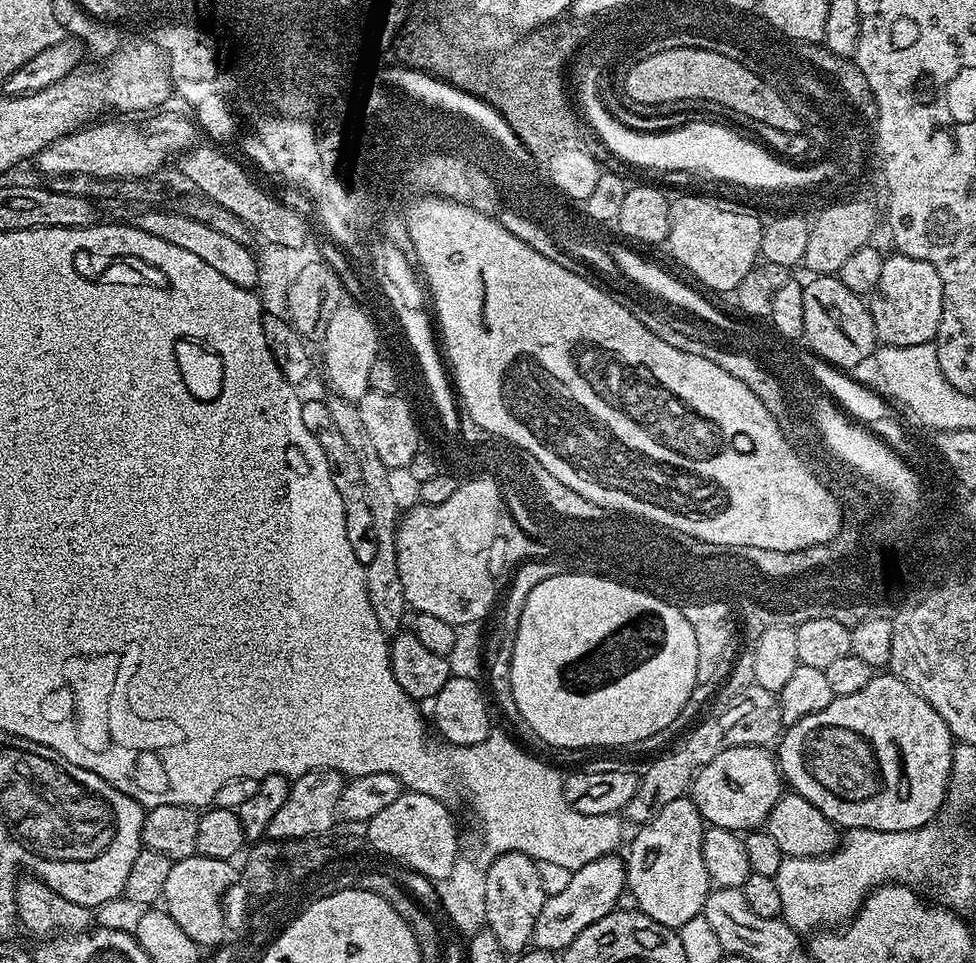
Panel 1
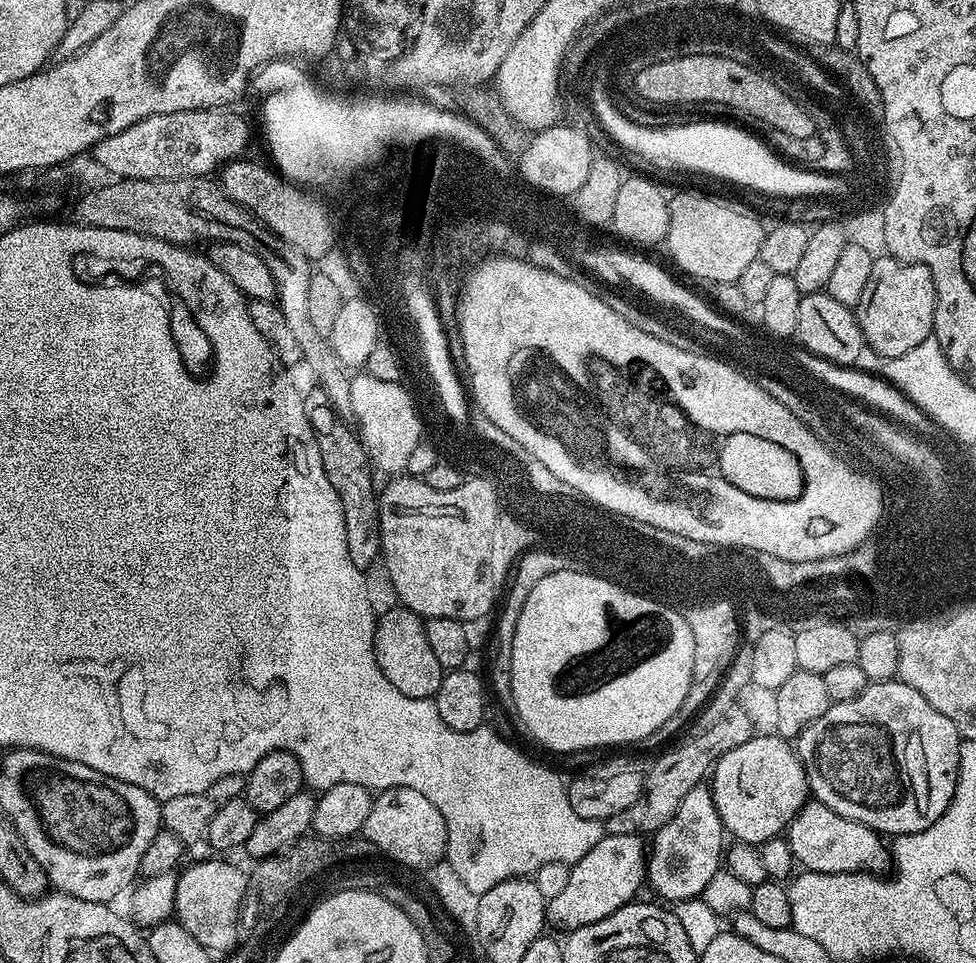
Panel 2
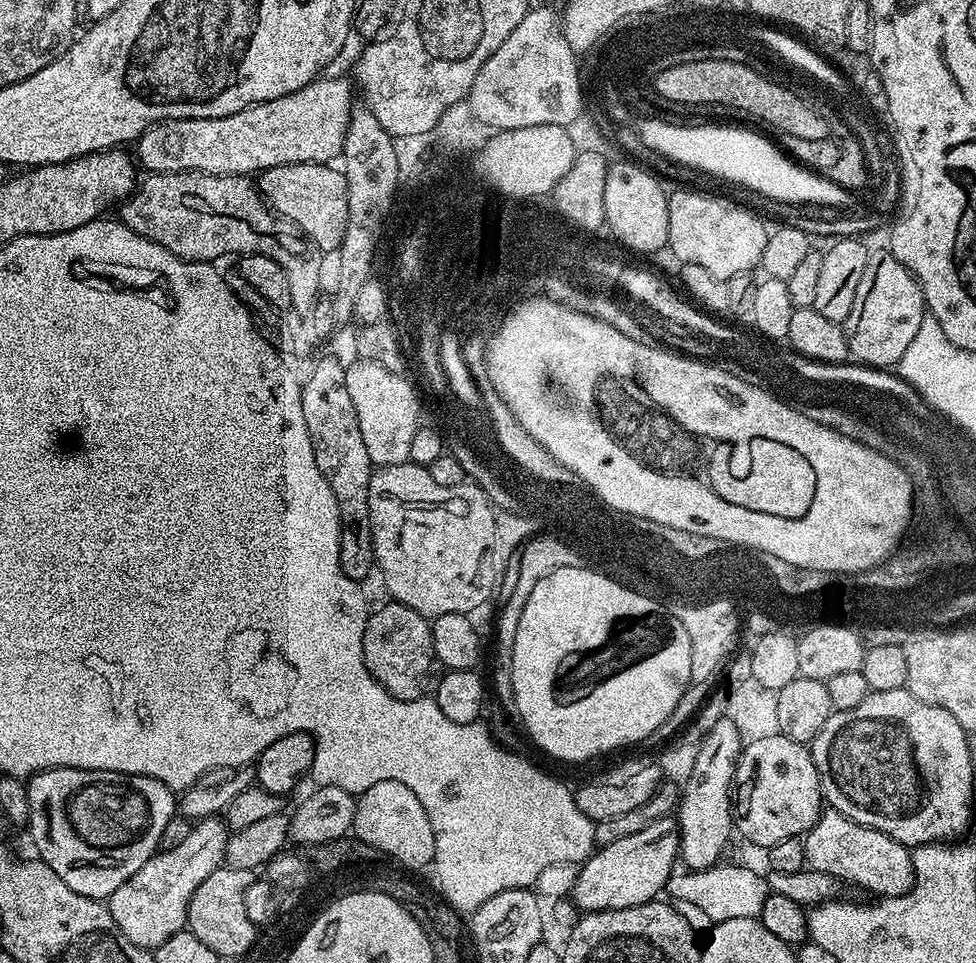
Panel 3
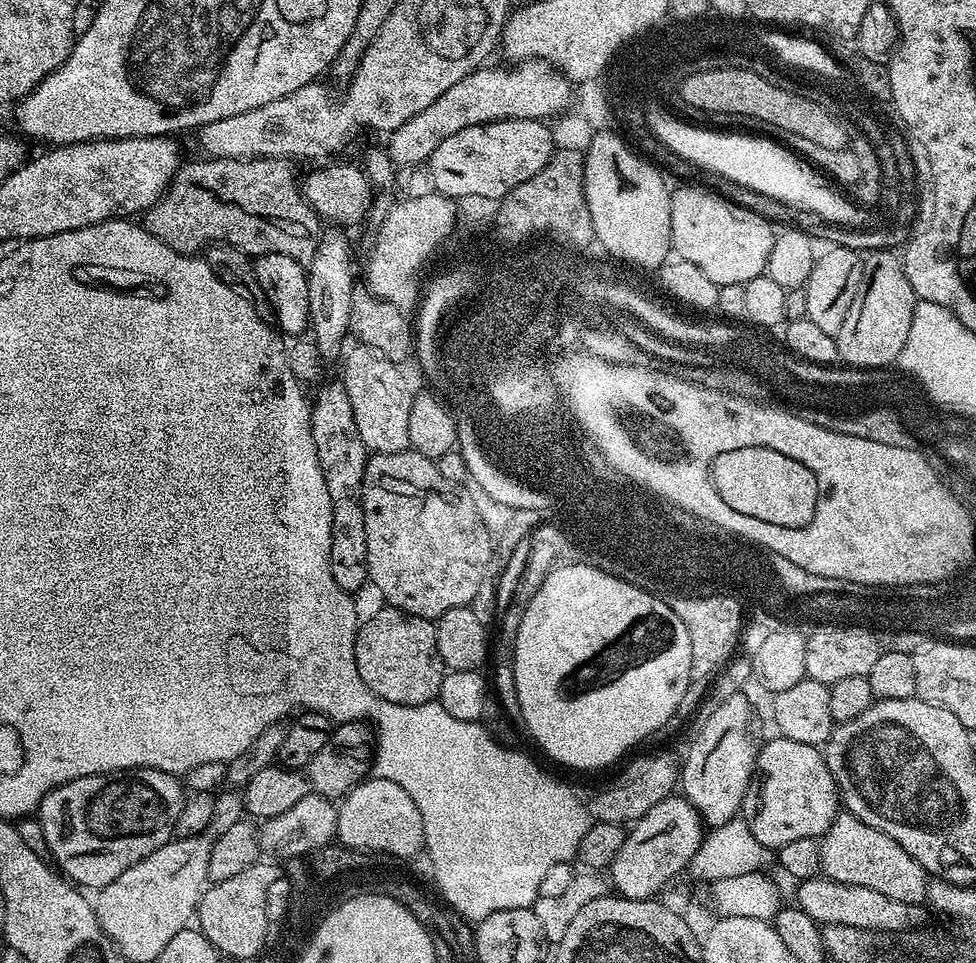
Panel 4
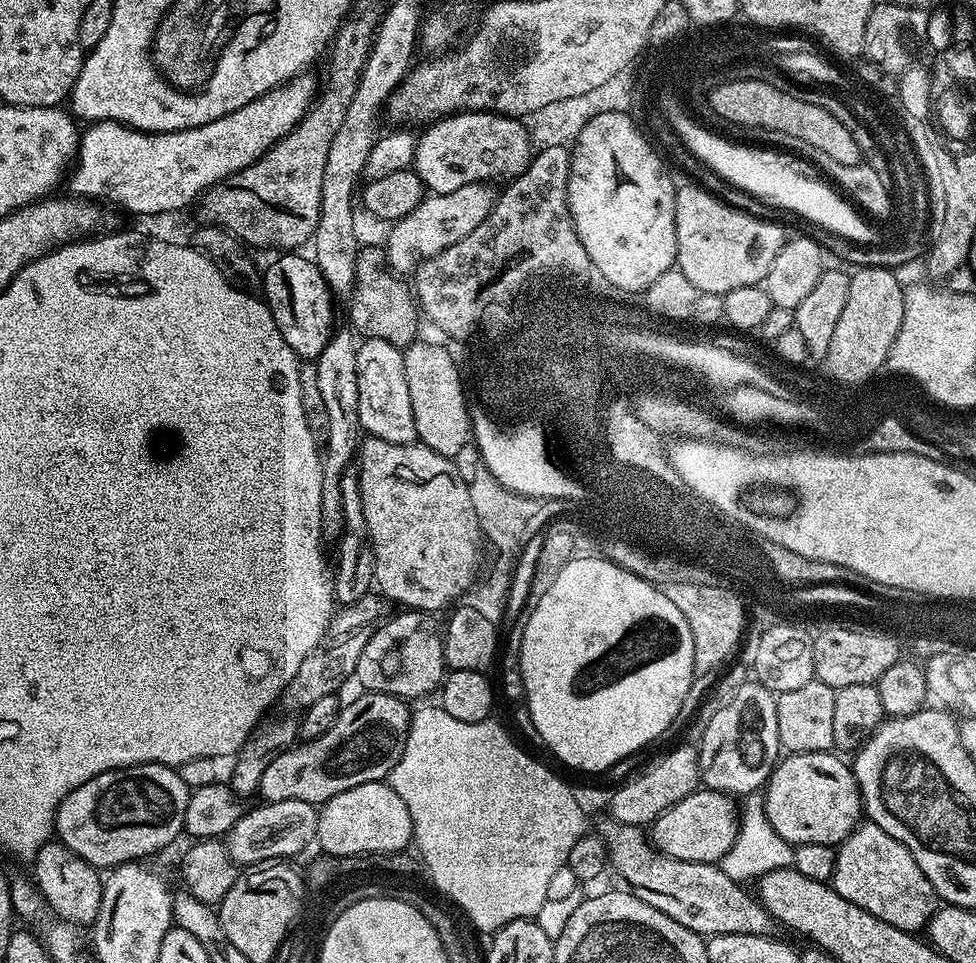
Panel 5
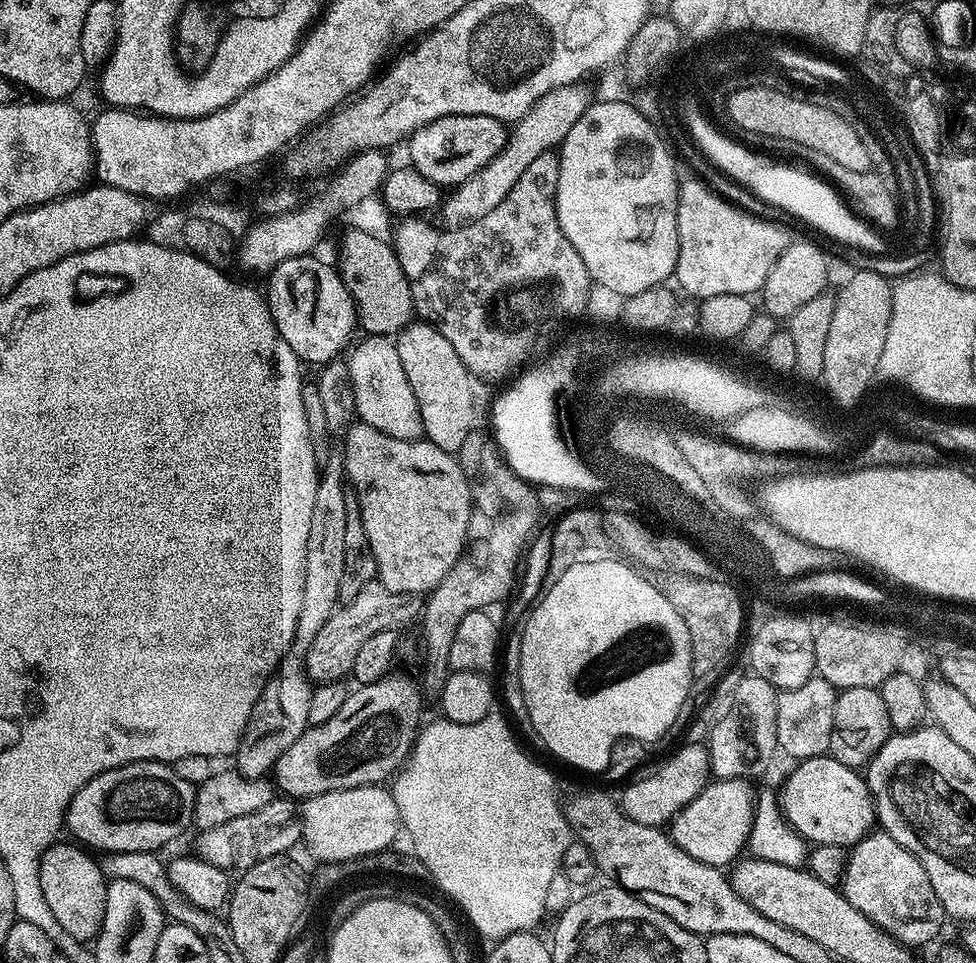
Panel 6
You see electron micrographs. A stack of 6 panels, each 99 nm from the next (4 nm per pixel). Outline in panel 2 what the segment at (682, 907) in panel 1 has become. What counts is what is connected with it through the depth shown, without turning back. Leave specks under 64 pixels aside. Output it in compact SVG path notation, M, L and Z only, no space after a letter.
M701 782L686 794L686 798L682 798L676 816L651 837L650 851L646 856L647 887L652 887L661 896L661 901L679 902L703 897L707 884L716 872L721 871L726 853L724 840L724 823L718 818L711 787Z

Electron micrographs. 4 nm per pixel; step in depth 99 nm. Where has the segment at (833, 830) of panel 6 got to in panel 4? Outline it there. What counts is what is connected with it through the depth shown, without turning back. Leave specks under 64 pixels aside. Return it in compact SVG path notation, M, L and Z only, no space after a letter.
M775 739L761 747L756 759L760 801L748 820L754 838L767 850L778 850L798 838L823 837L842 811L840 791L826 766L823 751L802 742Z

